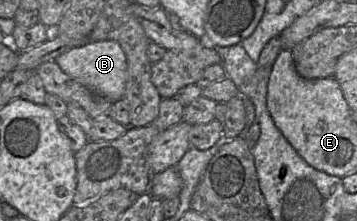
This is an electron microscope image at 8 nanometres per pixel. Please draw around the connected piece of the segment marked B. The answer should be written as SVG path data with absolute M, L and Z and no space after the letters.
M116 41L88 42L81 47L71 48L59 55L55 62L61 70L74 80L112 103L122 99L127 80L127 59Z

